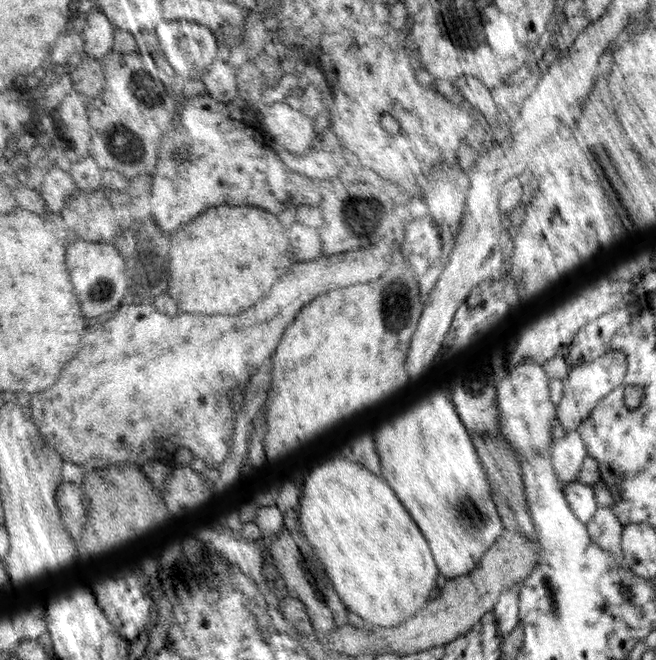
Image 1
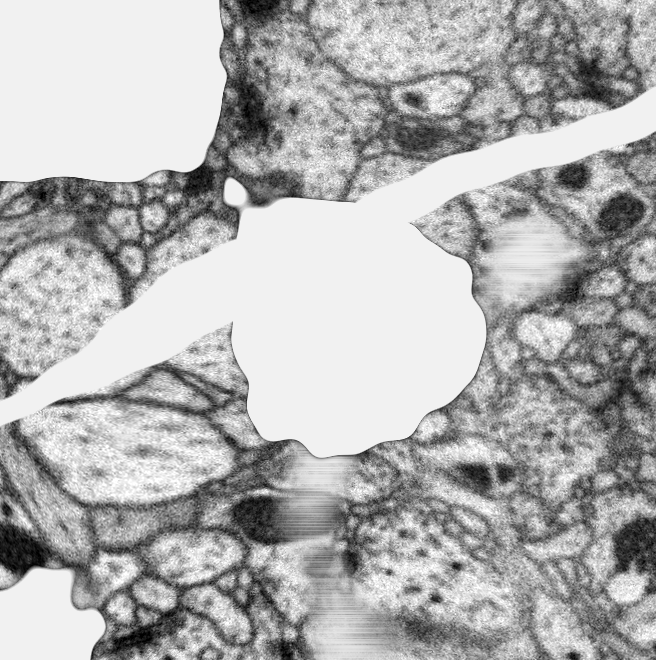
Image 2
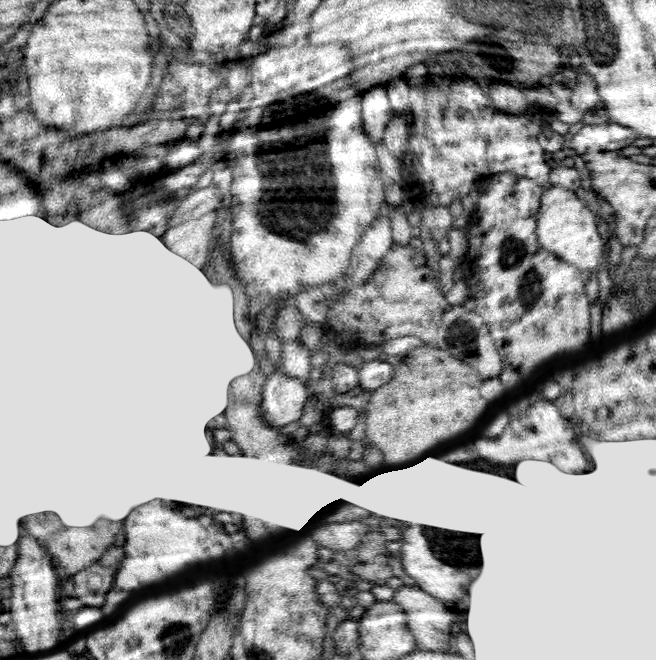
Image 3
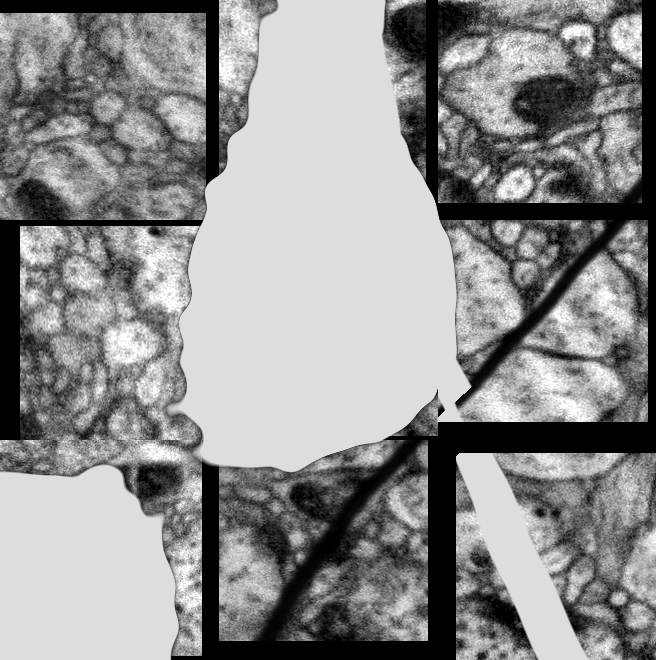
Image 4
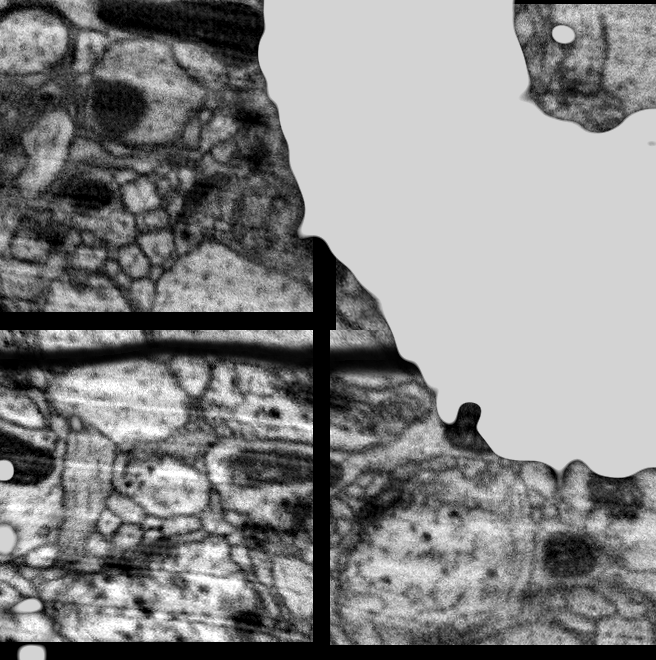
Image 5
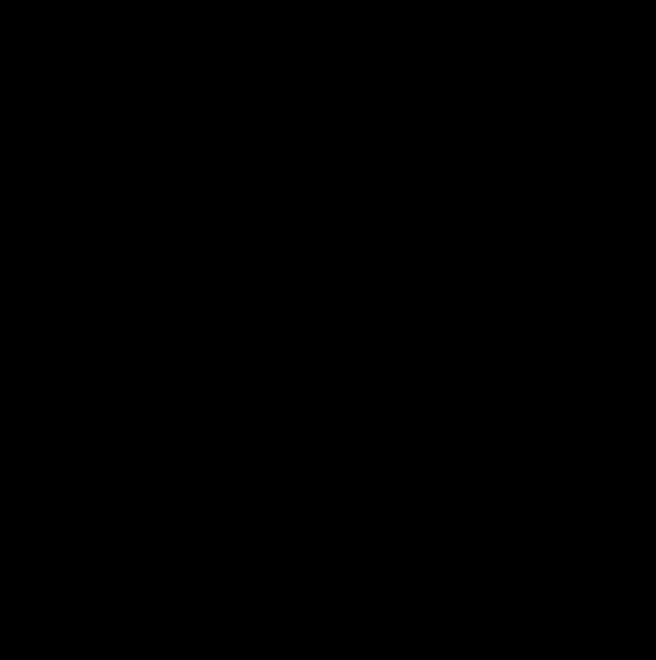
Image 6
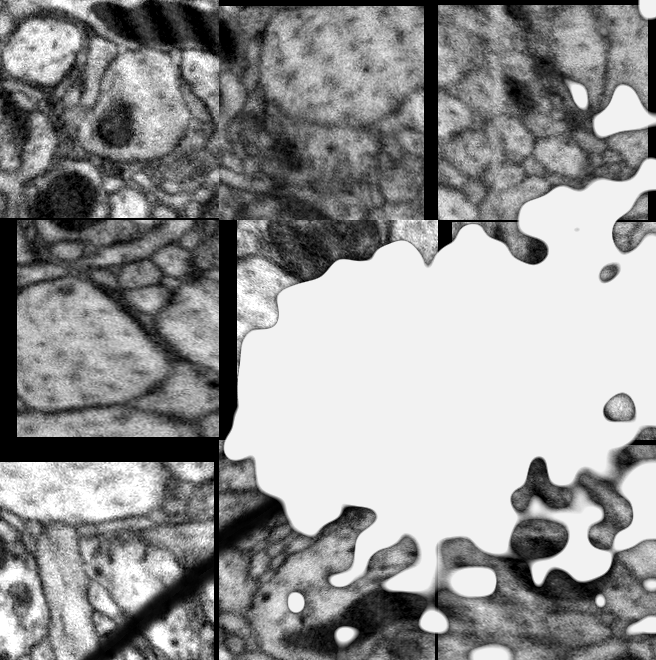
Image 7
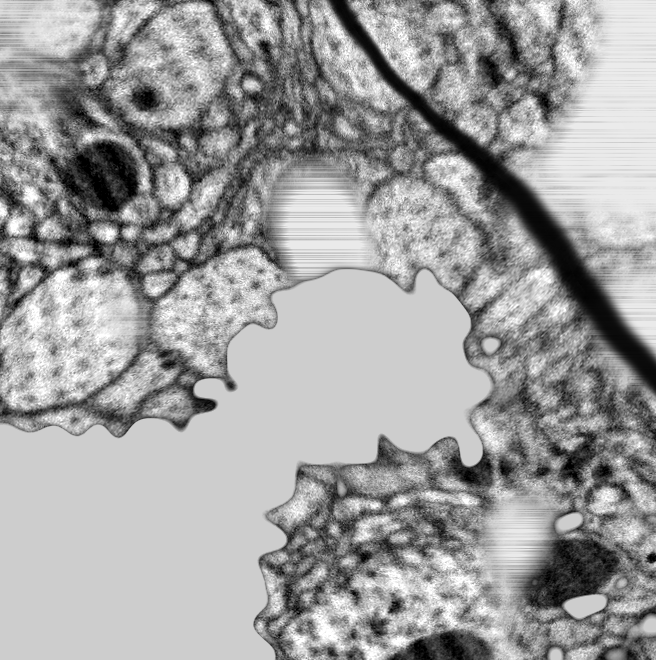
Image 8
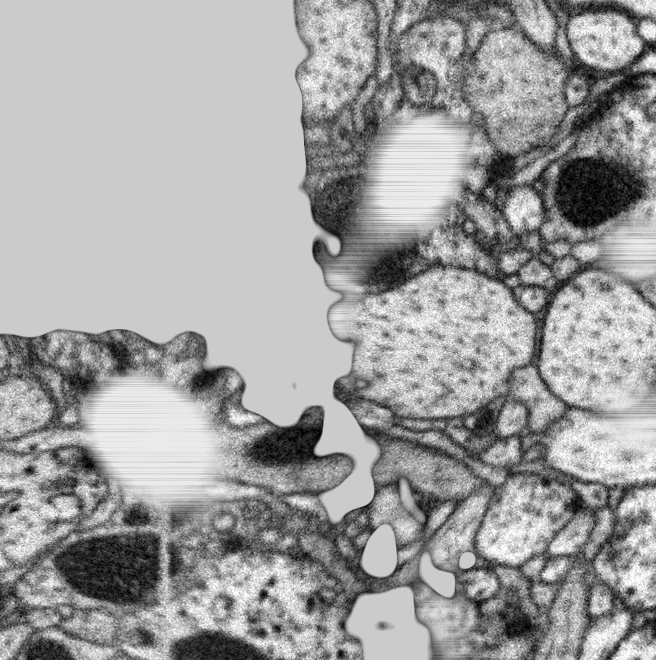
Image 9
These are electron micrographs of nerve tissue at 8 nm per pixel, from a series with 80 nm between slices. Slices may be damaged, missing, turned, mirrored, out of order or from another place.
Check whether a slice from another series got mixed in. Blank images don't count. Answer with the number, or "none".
3

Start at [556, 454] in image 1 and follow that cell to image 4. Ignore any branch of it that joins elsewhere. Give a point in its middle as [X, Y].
[554, 562]

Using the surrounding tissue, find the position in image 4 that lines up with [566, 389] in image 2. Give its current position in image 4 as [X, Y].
[97, 410]

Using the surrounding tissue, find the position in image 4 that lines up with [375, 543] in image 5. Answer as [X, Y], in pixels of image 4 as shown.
[260, 568]

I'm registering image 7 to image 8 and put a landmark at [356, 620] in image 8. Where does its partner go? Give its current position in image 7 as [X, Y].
[309, 580]

